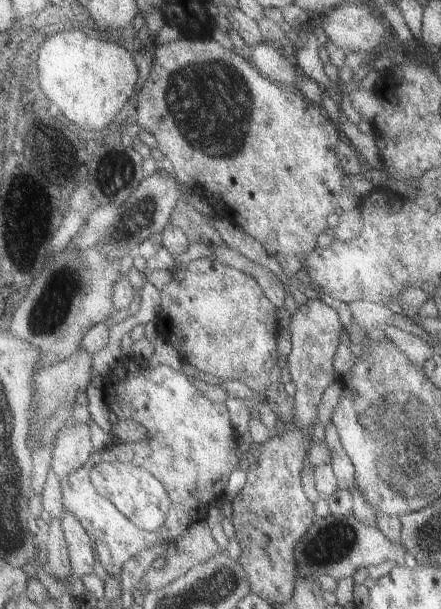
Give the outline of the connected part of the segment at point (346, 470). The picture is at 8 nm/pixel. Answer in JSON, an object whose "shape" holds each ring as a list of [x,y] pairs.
{"shape":[[[329,422],[325,429],[324,443],[330,451],[330,459],[332,459],[332,461],[329,466],[331,467],[334,479],[336,480],[336,489],[340,491],[350,490],[353,486],[353,467],[340,445],[331,422]]]}

